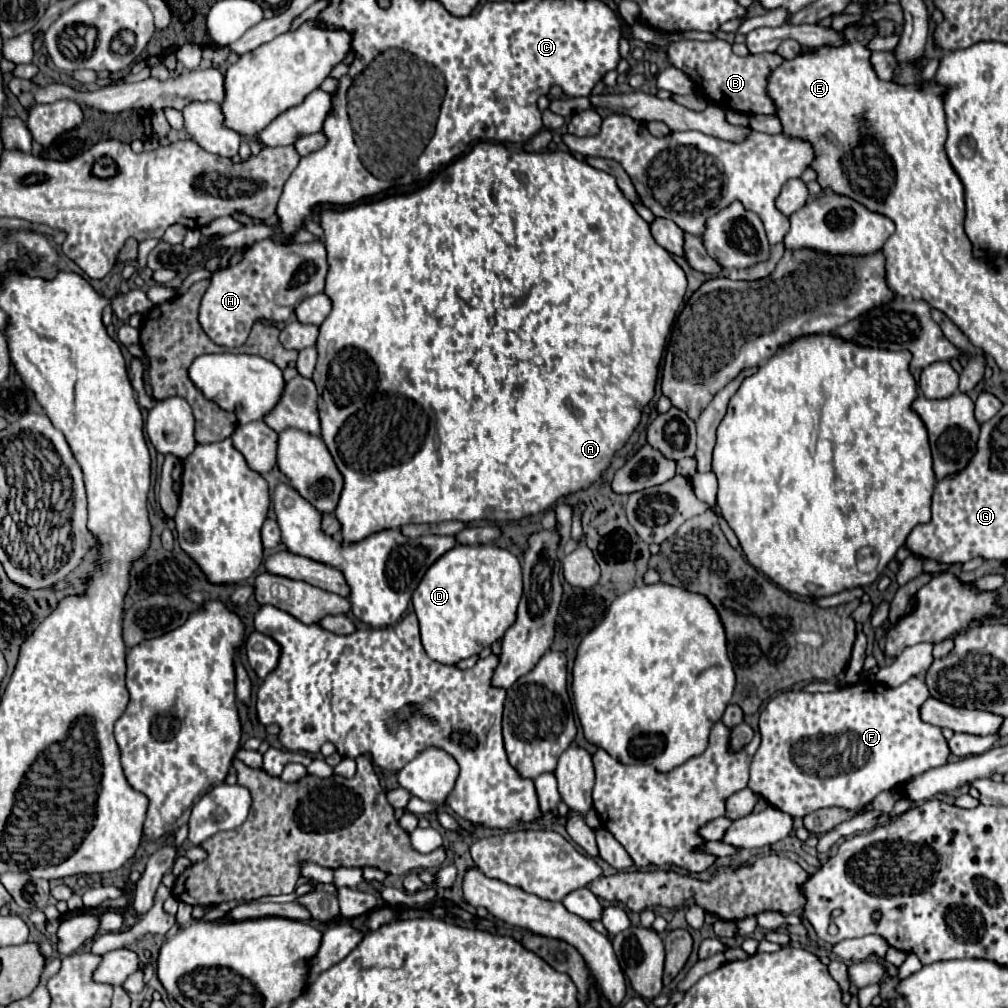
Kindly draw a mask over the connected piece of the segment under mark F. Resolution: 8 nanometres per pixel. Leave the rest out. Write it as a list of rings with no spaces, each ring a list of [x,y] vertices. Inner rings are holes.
[[[865,678],[827,694],[809,694],[801,690],[777,694],[759,716],[761,746],[751,764],[749,788],[793,818],[805,818],[807,814],[829,806],[863,814],[865,806],[871,804],[883,790],[905,784],[947,762],[949,748],[941,728],[921,720],[919,710],[927,698],[929,692],[921,678],[909,678],[897,688],[889,688],[885,684],[879,686],[877,680]]]

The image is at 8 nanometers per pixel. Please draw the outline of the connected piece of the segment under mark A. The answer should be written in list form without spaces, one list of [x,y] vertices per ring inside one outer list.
[[[477,142],[465,156],[451,162],[447,168],[443,168],[427,186],[409,192],[409,194],[393,194],[385,196],[375,202],[357,204],[345,210],[321,210],[321,228],[325,232],[325,248],[327,248],[327,284],[325,294],[329,296],[333,310],[325,318],[325,322],[319,326],[319,338],[317,338],[317,368],[313,374],[313,382],[319,390],[319,418],[321,418],[321,438],[327,444],[341,476],[343,476],[343,490],[339,504],[335,508],[335,518],[341,524],[341,536],[343,544],[355,544],[363,538],[389,530],[389,528],[401,528],[405,524],[433,524],[433,522],[447,522],[447,520],[461,520],[461,522],[479,522],[485,520],[489,514],[495,514],[501,510],[501,520],[521,520],[523,516],[537,514],[547,510],[555,504],[557,498],[567,496],[569,492],[577,492],[581,488],[587,488],[591,482],[595,482],[605,468],[611,462],[611,456],[625,444],[625,440],[631,436],[635,426],[639,424],[641,410],[651,402],[655,394],[655,380],[659,372],[661,360],[671,334],[673,320],[676,319],[681,306],[681,300],[685,296],[687,278],[681,266],[671,258],[671,254],[661,248],[655,238],[651,236],[649,224],[637,214],[633,204],[623,196],[623,192],[617,188],[617,182],[611,174],[597,170],[589,166],[587,162],[575,158],[571,152],[549,151],[544,152],[509,152],[503,144],[495,142]]]

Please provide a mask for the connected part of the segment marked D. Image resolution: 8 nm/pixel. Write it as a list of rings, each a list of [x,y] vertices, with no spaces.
[[[459,544],[459,548],[453,548],[451,552],[447,552],[447,556],[443,556],[443,560],[437,560],[429,570],[427,570],[427,576],[423,576],[419,588],[415,588],[413,592],[413,606],[415,606],[415,614],[419,618],[419,626],[421,626],[421,642],[423,642],[423,648],[425,652],[429,654],[429,658],[433,658],[435,662],[441,662],[441,664],[457,664],[459,660],[463,658],[469,658],[469,656],[475,656],[481,652],[481,648],[485,646],[491,646],[493,642],[501,640],[503,634],[507,632],[507,628],[511,628],[517,620],[517,604],[521,600],[521,594],[523,594],[523,576],[521,576],[521,564],[519,560],[509,552],[509,550],[503,550],[503,548],[497,548],[497,546],[465,546],[465,544]]]

